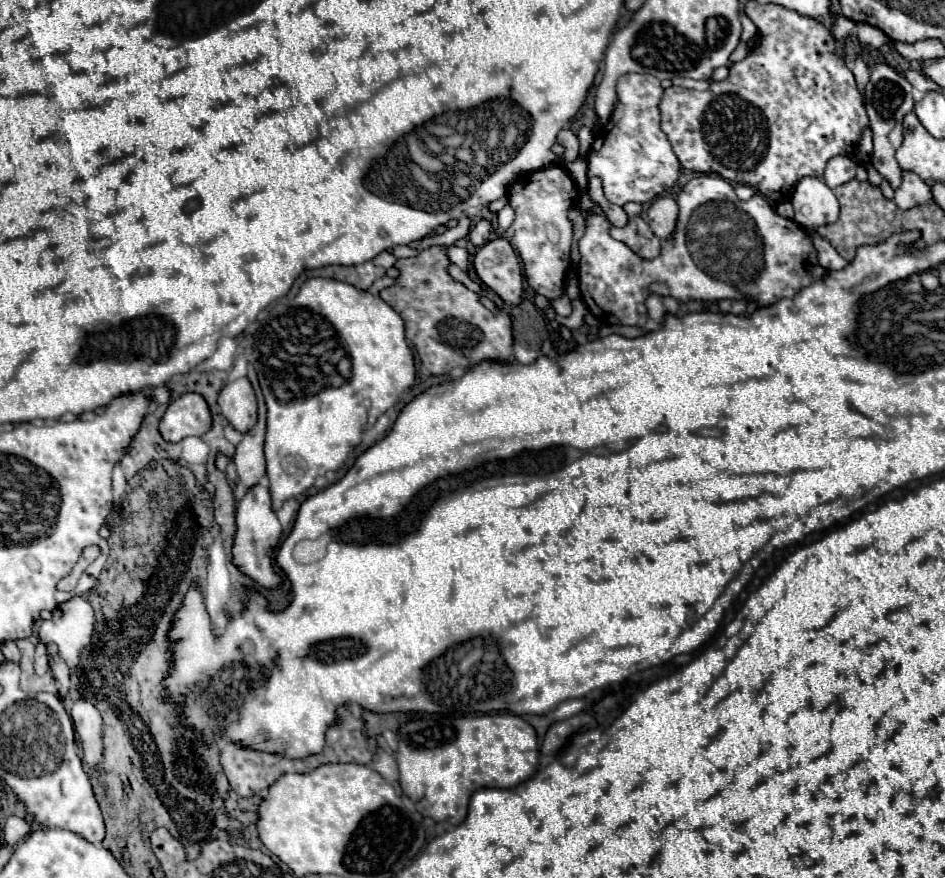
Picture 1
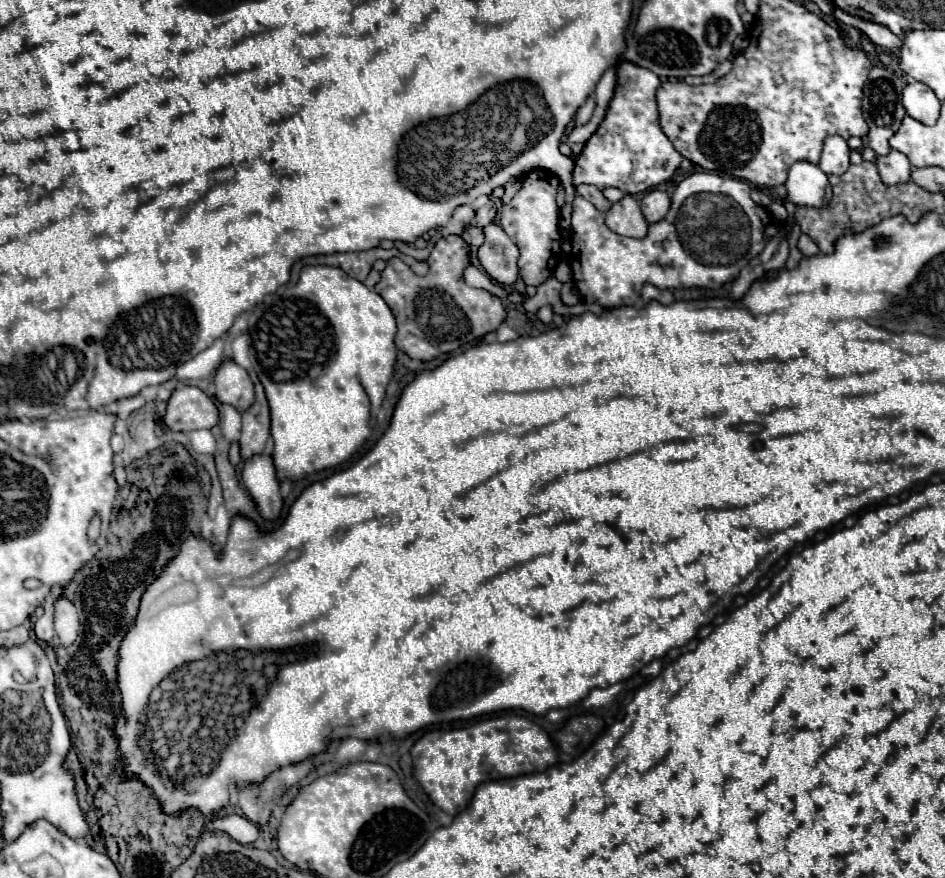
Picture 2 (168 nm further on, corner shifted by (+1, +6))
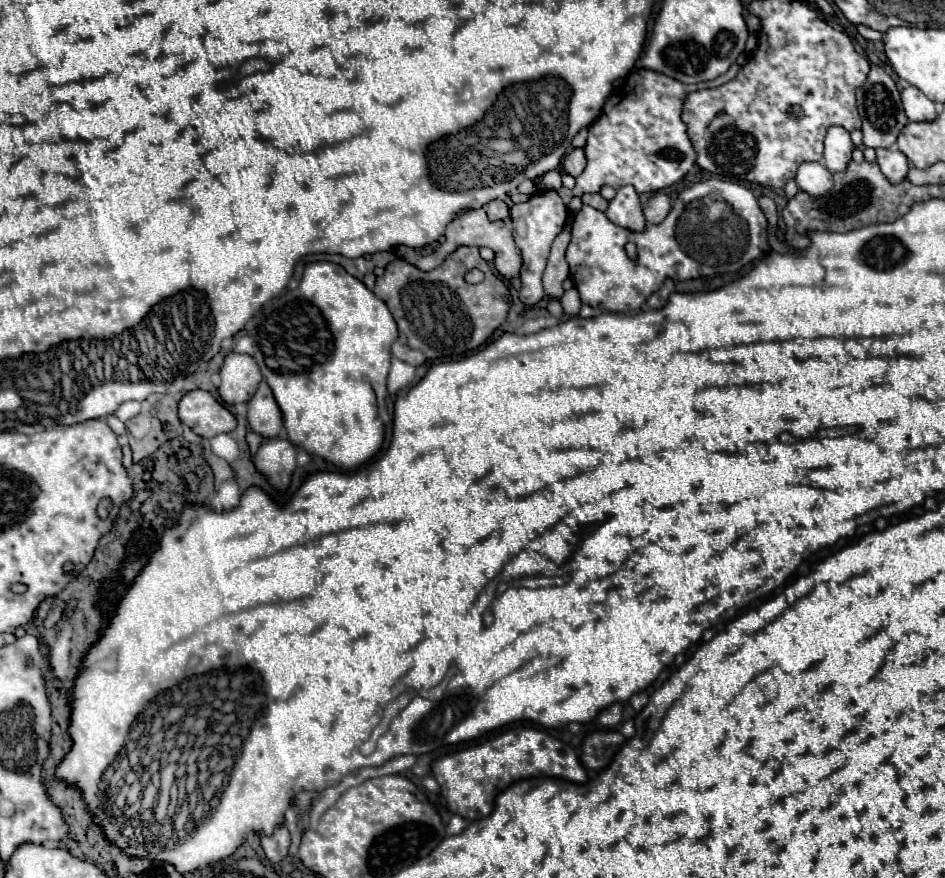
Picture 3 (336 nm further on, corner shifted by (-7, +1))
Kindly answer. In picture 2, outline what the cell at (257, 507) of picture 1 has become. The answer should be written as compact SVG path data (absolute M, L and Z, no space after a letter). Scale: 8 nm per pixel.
M254 455L244 463L242 469L242 487L256 503L260 515L266 521L276 521L282 511L282 497L280 497L280 483L276 479L274 463L270 457Z

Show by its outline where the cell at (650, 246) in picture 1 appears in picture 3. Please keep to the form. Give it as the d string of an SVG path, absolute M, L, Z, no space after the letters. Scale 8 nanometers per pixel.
M622 186L616 190L616 196L608 202L606 216L610 218L610 222L634 232L640 232L646 226L642 204L634 186Z

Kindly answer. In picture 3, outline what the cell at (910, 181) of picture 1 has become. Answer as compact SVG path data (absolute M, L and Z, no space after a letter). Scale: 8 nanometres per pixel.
M878 148L876 150L876 164L880 166L882 174L890 182L902 182L908 174L908 160L900 150L894 148Z

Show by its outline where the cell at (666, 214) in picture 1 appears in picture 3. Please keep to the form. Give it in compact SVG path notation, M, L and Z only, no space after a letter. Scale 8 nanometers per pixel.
M662 192L650 196L650 200L644 204L644 216L646 216L646 222L650 224L660 224L670 212L670 198Z

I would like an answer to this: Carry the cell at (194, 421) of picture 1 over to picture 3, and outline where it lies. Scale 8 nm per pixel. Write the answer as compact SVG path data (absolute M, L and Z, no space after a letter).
M192 390L178 406L180 420L188 424L198 436L212 438L222 432L232 432L236 428L236 418L226 410L210 392Z

